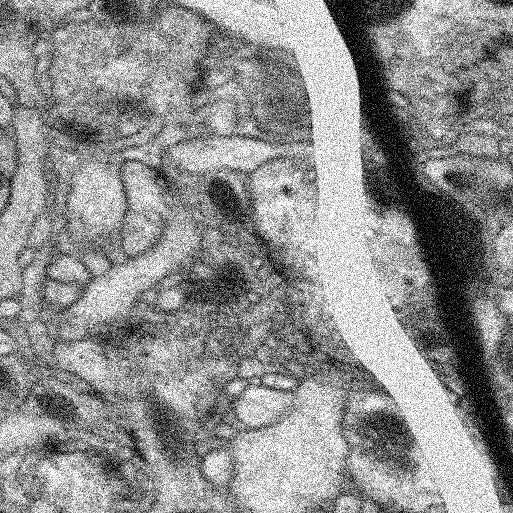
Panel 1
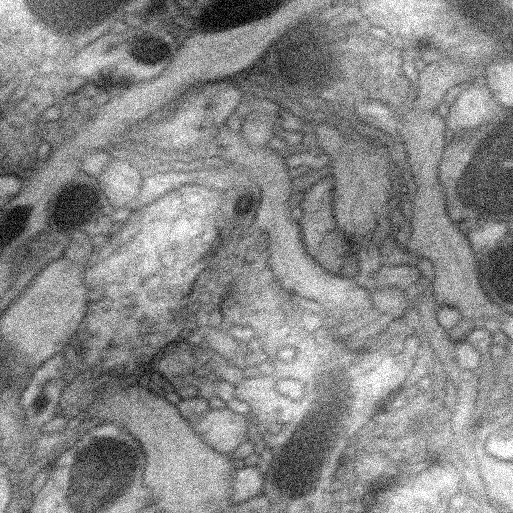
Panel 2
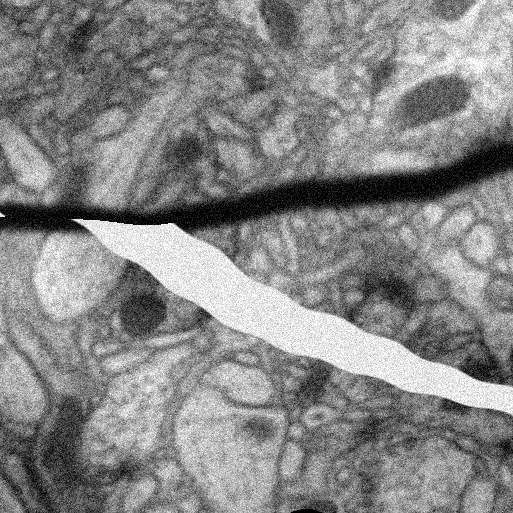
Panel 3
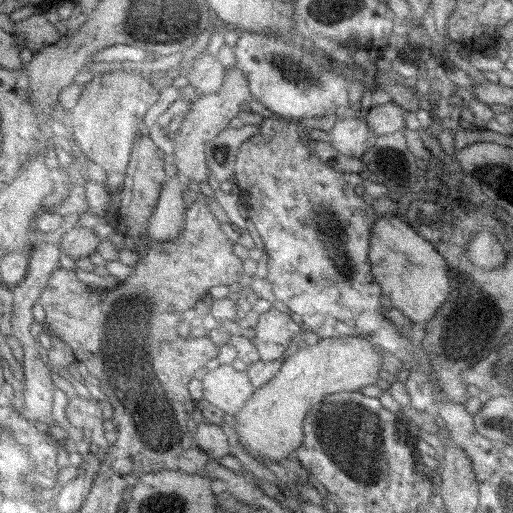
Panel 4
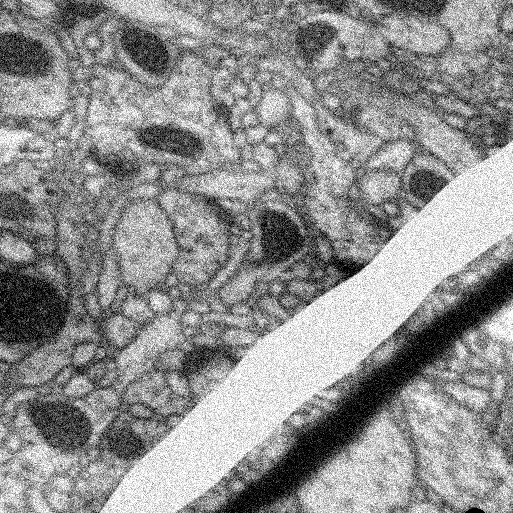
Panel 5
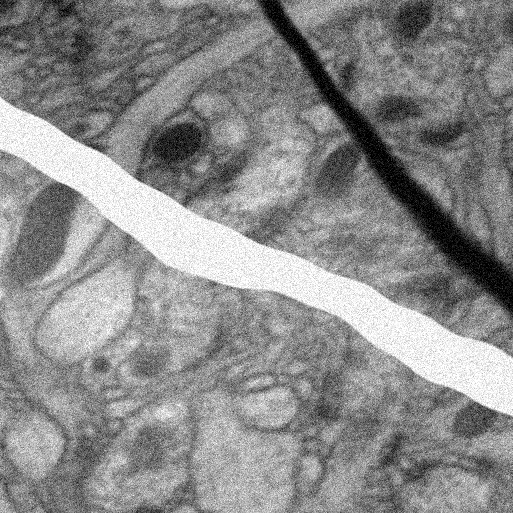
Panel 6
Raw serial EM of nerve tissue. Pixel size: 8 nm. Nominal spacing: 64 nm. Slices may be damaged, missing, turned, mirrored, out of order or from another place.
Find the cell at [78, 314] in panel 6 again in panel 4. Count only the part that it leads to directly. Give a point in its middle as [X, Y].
[406, 267]

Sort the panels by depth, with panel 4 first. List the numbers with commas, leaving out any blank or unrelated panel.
4, 2, 1, 6, 5, 3

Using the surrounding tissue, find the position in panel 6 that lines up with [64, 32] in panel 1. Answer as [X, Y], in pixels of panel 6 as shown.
[459, 43]

